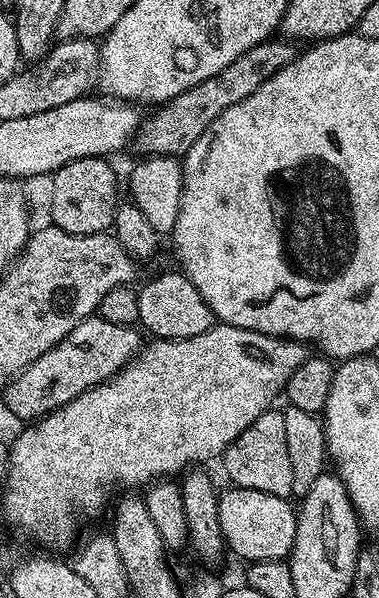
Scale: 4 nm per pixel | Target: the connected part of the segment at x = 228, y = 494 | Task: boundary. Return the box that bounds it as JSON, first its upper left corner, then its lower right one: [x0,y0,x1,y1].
[219,485,297,563]

